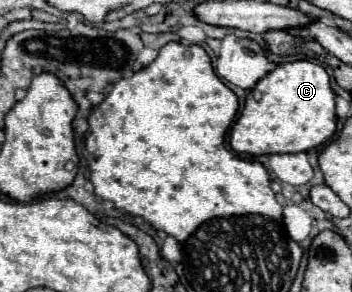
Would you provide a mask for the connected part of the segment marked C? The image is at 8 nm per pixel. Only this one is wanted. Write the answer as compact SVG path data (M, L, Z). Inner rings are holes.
M300 59L278 65L248 91L244 109L230 129L230 147L238 153L302 153L326 143L336 131L334 93L322 65Z

